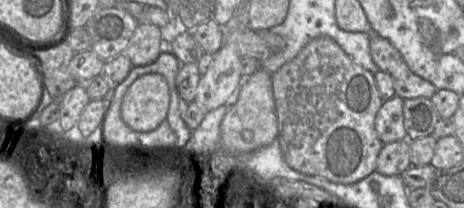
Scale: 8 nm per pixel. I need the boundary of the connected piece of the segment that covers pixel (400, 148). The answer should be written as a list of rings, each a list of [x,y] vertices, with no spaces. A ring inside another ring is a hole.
[[[407,139],[383,145],[376,171],[384,176],[400,176],[410,166],[410,141]]]

